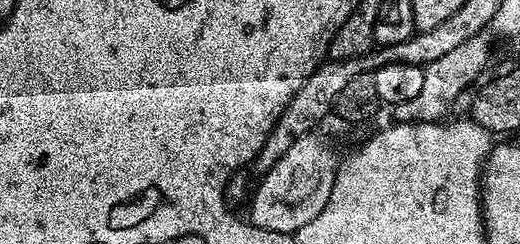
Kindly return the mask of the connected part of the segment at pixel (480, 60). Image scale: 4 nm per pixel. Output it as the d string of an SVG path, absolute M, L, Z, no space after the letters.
M483 32L472 36L460 48L440 56L440 60L432 60L432 64L424 67L424 84L418 95L404 104L396 104L392 108L394 122L437 122L445 119L450 110L450 102L454 102L478 77L490 58L489 33Z

